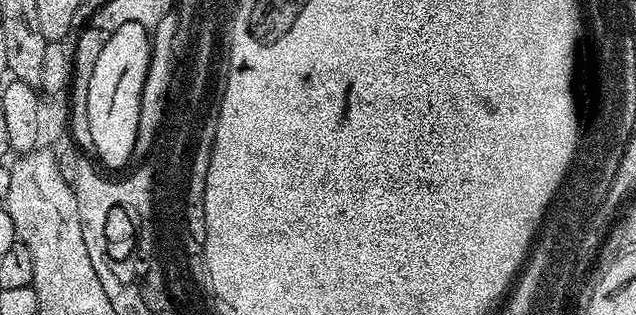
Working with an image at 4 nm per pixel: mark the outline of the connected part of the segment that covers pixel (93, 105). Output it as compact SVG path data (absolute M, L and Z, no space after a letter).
M139 23L122 24L122 28L111 34L98 52L98 60L91 69L86 112L90 116L94 154L95 157L100 157L101 167L109 166L112 170L120 170L128 161L133 161L139 128L140 101L151 61L150 32Z

